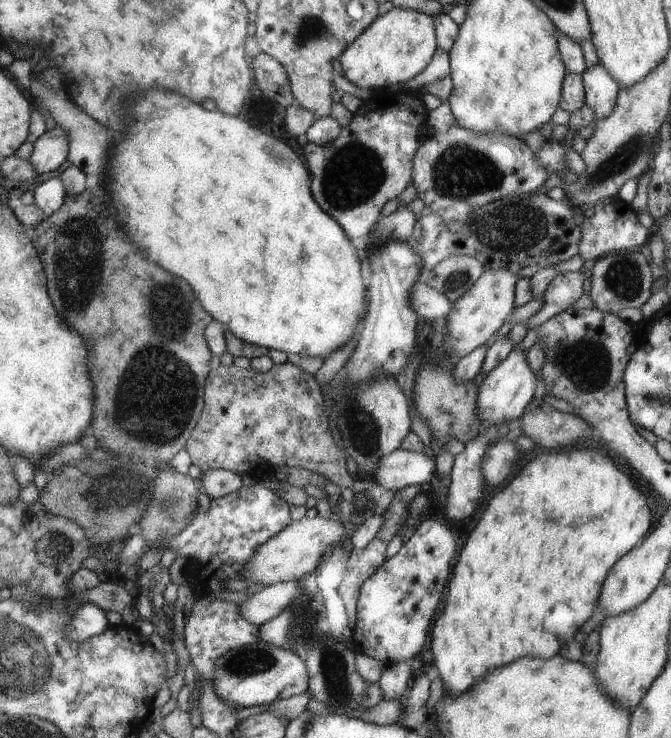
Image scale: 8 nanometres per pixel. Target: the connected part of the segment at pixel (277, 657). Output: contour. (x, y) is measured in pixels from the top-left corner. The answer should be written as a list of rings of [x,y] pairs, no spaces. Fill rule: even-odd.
[[[259,640],[240,644],[238,649],[229,651],[215,663],[215,692],[219,698],[236,708],[272,703],[303,694],[310,688],[310,673],[307,662],[293,649],[276,647]]]

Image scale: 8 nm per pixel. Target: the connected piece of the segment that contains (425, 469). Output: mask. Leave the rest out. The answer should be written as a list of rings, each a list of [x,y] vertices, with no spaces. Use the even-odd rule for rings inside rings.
[[[400,448],[380,460],[379,468],[372,476],[378,485],[373,493],[389,489],[400,491],[411,485],[430,484],[435,473],[437,463],[433,456]]]

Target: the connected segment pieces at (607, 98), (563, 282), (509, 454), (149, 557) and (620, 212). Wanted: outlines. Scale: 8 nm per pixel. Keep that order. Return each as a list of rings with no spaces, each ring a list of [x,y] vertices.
[[[601,64],[583,73],[585,106],[592,110],[595,121],[605,120],[612,115],[621,92],[617,83]]]
[[[583,271],[559,273],[544,292],[544,307],[527,321],[528,330],[536,325],[540,326],[546,323],[550,318],[571,308],[584,294],[583,283]]]
[[[501,440],[486,450],[483,475],[488,486],[498,487],[510,476],[519,451],[514,440]]]
[[[160,470],[158,477],[153,483],[151,490],[151,503],[148,504],[147,512],[143,515],[143,519],[136,524],[138,533],[144,535],[154,546],[144,554],[143,559],[138,562],[139,571],[148,571],[150,568],[157,566],[163,554],[159,550],[159,544],[166,537],[174,537],[178,535],[185,527],[187,527],[197,514],[199,504],[197,498],[200,493],[200,485],[190,476],[178,472]]]
[[[609,197],[603,202],[600,200],[599,203],[593,205],[592,209],[594,216],[585,218],[584,223],[581,224],[583,228],[578,255],[585,261],[598,260],[611,253],[639,250],[650,242],[652,235],[639,223],[636,211],[630,204],[624,203],[618,197]]]

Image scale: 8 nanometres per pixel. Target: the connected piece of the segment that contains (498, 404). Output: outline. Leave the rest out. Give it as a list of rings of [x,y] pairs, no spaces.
[[[515,346],[504,361],[501,361],[488,375],[482,377],[479,380],[478,399],[478,416],[482,427],[522,418],[534,399],[536,385],[538,384],[536,375],[530,369],[524,350]]]

